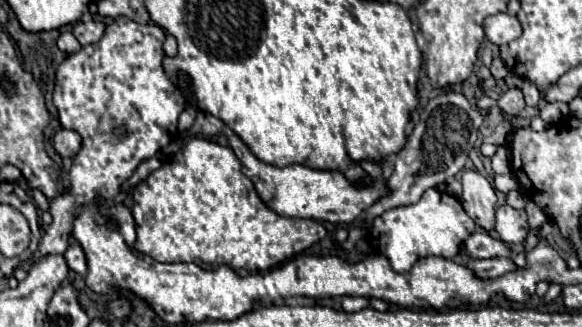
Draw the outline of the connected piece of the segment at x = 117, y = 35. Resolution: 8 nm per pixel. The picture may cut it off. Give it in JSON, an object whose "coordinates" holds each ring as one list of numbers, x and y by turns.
{"coordinates":[[118,17,116,21,106,25,106,31,98,43,86,45,80,51,66,55,66,59,58,65,54,79,54,93,52,93,54,105,58,109,58,121,62,123,64,129,72,129,82,135,82,149,72,161,68,189,60,197,50,199,50,213,54,221,40,241,40,249,38,249,40,255,22,263,22,269,26,273,42,257,62,255,68,249,72,223,80,211,80,205,96,197,114,199,116,193,120,191,120,185,132,177,136,167,142,161,150,159,156,151,166,147,178,135,178,117,186,109,186,99,182,91,170,81,170,77,162,67,164,39,166,33,156,23,140,25,128,17]]}

